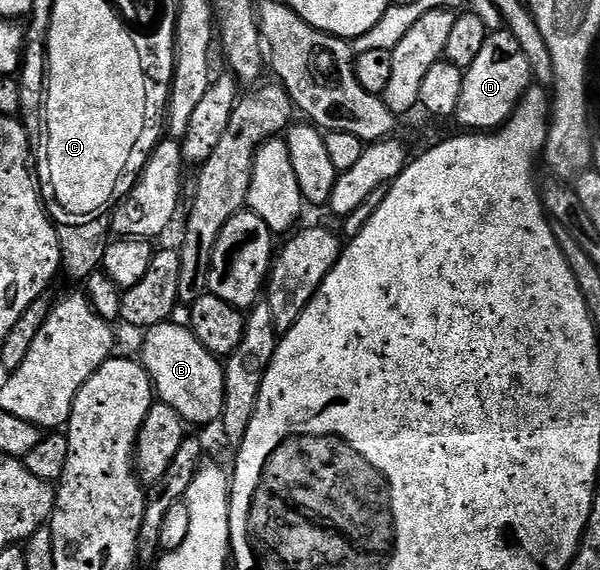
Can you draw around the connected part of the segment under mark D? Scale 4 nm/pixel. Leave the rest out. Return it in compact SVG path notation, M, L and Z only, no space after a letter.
M503 28L487 33L484 48L476 55L476 61L462 75L464 88L460 88L460 104L456 122L470 132L493 132L505 126L514 115L518 101L532 85L528 56L520 44L516 44L510 31Z

